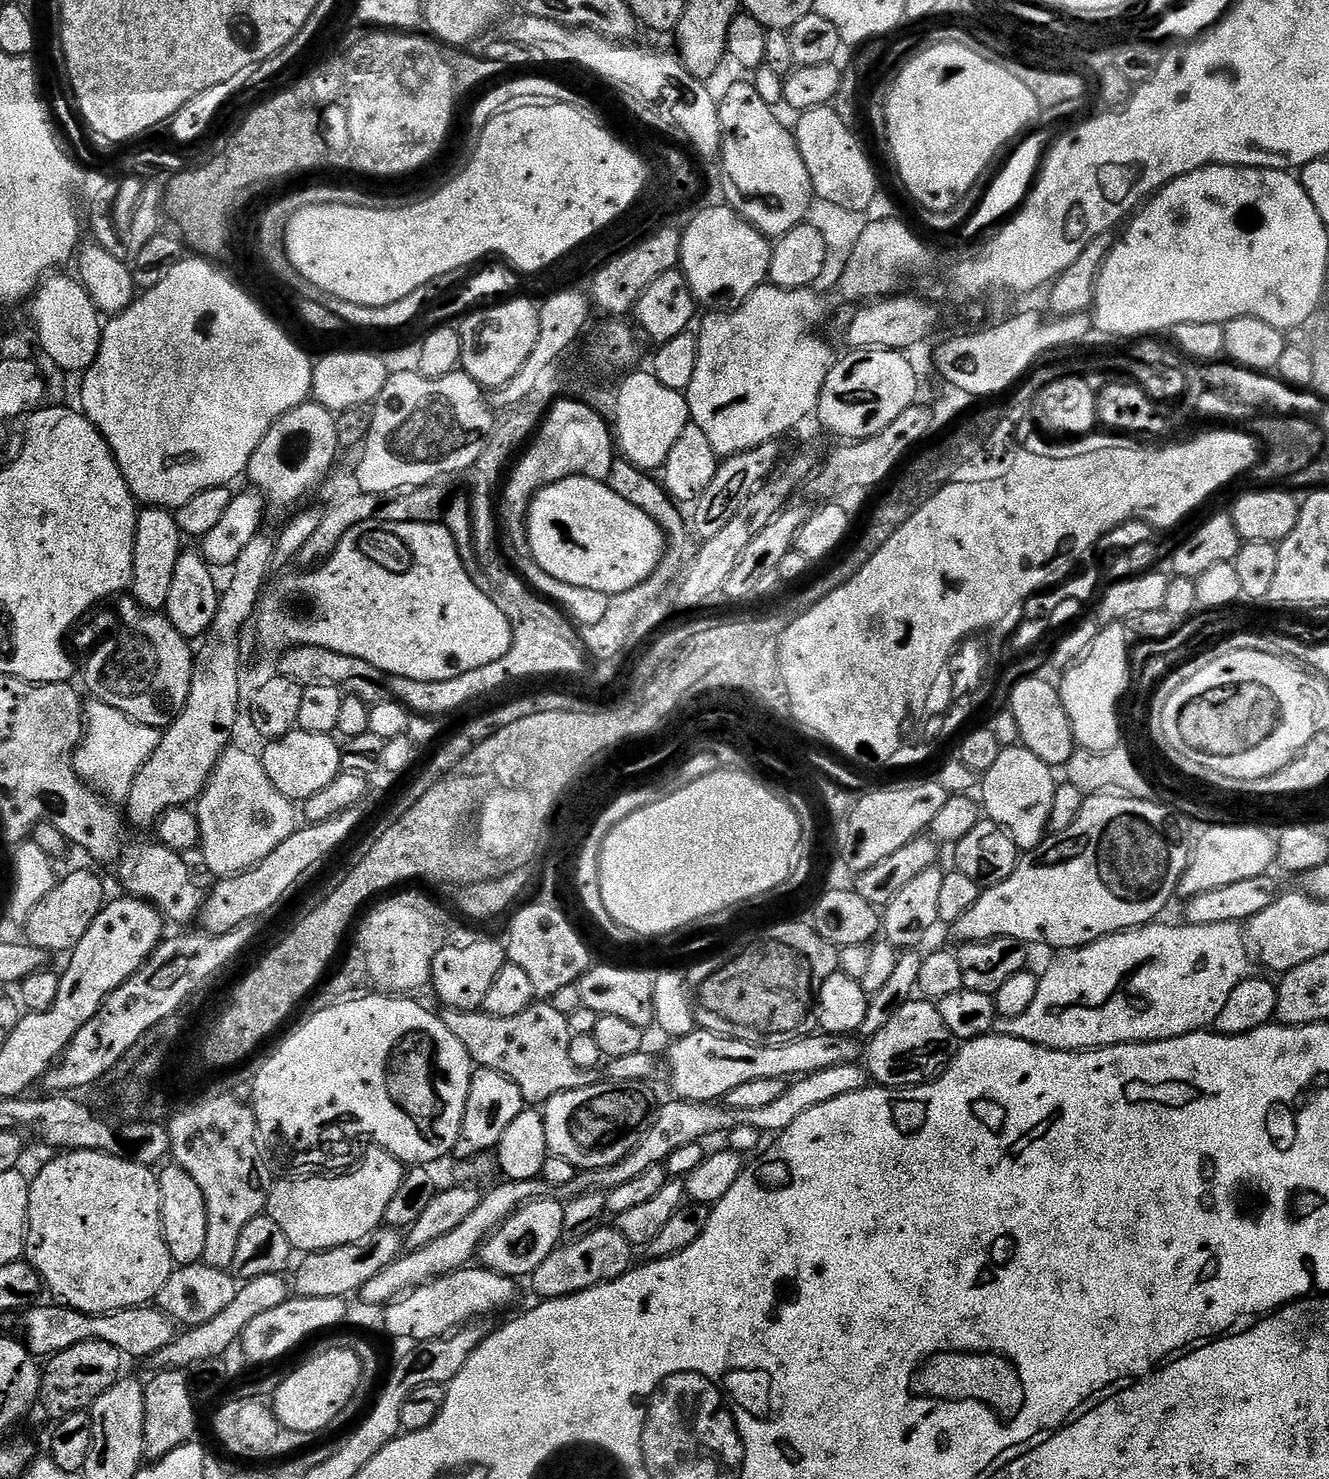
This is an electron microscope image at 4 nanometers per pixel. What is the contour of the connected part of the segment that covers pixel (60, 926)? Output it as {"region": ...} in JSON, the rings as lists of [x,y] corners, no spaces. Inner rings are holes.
{"region":[[[80,868],[69,876],[61,875],[53,889],[34,908],[22,924],[27,943],[45,948],[49,954],[71,952],[86,930],[90,930],[90,922],[103,910],[106,903],[104,884],[92,872]]]}

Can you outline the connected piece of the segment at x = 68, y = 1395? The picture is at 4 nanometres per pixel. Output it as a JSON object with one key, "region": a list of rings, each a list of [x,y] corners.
{"region":[[[87,1340],[78,1346],[70,1346],[70,1350],[57,1352],[42,1368],[39,1407],[44,1407],[55,1418],[88,1412],[92,1403],[121,1379],[120,1360],[121,1352],[110,1346],[110,1342],[101,1340]]]}

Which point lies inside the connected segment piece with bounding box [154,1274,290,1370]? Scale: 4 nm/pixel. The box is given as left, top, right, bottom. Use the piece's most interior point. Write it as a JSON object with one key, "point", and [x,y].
{"point":[208,1341]}

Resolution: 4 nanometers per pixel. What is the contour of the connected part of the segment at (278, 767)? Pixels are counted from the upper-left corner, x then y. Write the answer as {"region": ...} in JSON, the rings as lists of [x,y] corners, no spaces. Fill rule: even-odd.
{"region":[[[293,730],[279,740],[267,741],[262,759],[266,774],[270,774],[270,782],[274,782],[274,786],[278,786],[278,790],[293,802],[303,802],[310,798],[310,794],[318,794],[318,790],[330,786],[330,782],[334,782],[334,778],[342,771],[342,748],[338,740],[336,744],[335,739],[337,737],[332,734],[310,734]]]}

